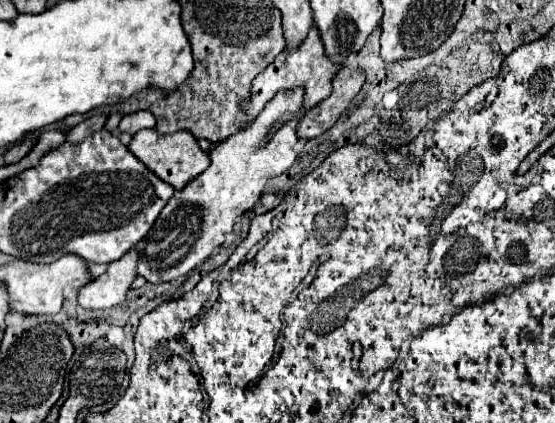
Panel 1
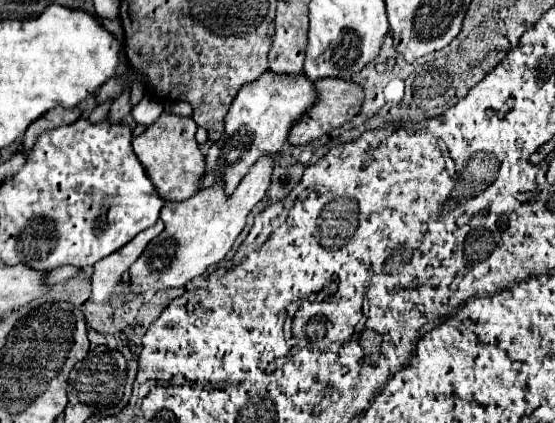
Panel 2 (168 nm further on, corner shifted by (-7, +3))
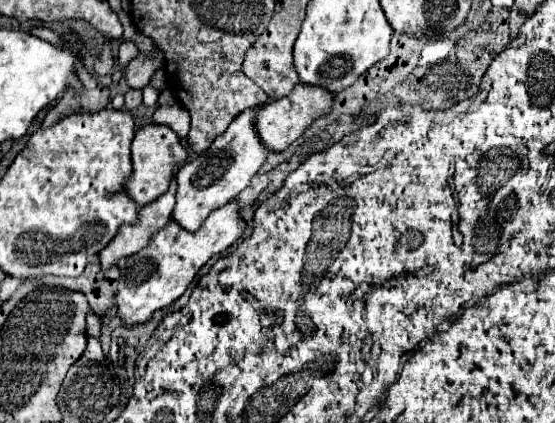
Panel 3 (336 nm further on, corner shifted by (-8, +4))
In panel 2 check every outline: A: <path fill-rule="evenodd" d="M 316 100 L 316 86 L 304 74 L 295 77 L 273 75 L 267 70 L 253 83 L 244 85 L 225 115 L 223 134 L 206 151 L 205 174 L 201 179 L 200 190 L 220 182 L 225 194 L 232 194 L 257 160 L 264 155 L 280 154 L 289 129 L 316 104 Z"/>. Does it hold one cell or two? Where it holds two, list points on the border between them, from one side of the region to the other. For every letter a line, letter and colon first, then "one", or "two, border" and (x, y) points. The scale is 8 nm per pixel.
A: one

